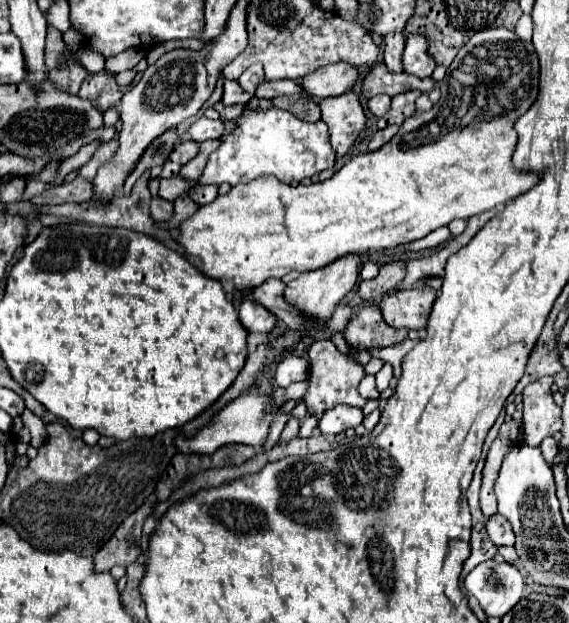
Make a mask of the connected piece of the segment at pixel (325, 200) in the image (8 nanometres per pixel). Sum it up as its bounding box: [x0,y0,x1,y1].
[179,27,539,289]

